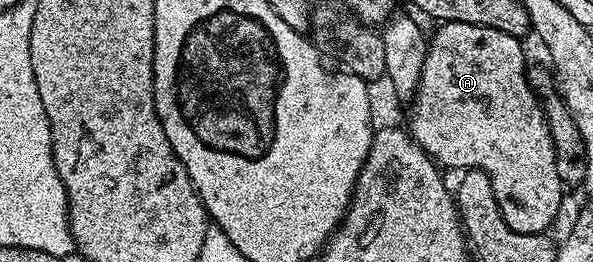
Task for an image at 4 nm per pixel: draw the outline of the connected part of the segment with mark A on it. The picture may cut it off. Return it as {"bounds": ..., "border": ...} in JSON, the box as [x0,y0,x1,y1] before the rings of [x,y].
{"bounds":[408,22,564,236],"border":[[[444,22],[437,27],[439,30],[432,34],[426,48],[426,59],[424,60],[424,70],[420,76],[418,91],[414,94],[410,110],[410,126],[408,133],[413,138],[414,143],[422,149],[425,154],[429,154],[439,167],[447,168],[451,166],[457,172],[465,171],[467,168],[482,170],[488,179],[489,189],[492,191],[493,201],[500,215],[501,221],[510,230],[511,235],[521,236],[524,234],[544,234],[551,228],[554,217],[558,214],[558,209],[562,206],[562,190],[564,183],[562,176],[556,172],[556,152],[552,144],[550,128],[546,123],[546,112],[542,109],[539,95],[530,84],[528,77],[528,61],[522,55],[523,43],[519,39],[508,36],[508,32],[496,32],[496,28],[484,28],[476,24],[464,24],[463,22]]]}

